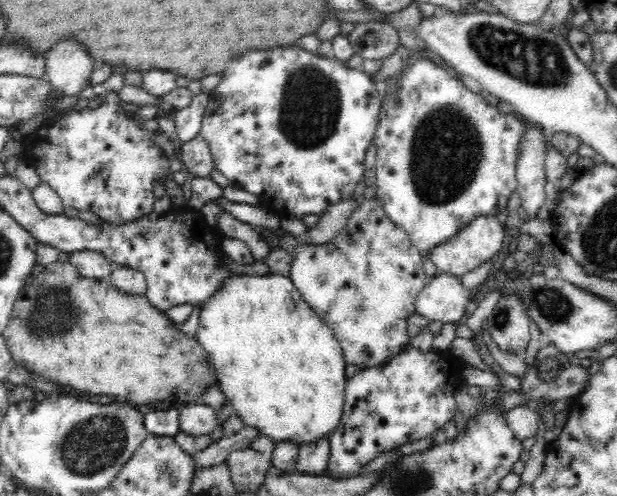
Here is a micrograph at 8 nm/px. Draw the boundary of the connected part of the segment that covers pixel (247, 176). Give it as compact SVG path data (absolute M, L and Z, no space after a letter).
M296 45L277 47L271 50L248 51L236 59L232 59L232 63L228 63L226 69L221 73L223 75L222 81L209 93L208 105L199 134L209 145L215 169L222 172L222 175L228 180L228 184L236 185L248 193L253 193L256 195L260 207L274 210L280 218L291 216L292 219L303 219L305 215L320 216L331 205L353 197L356 185L363 179L364 155L370 141L375 137L383 99L378 96L378 91L372 84L372 80L364 74L364 71L342 66L342 62L342 60L334 58L333 55L329 58L320 58L315 53Z

